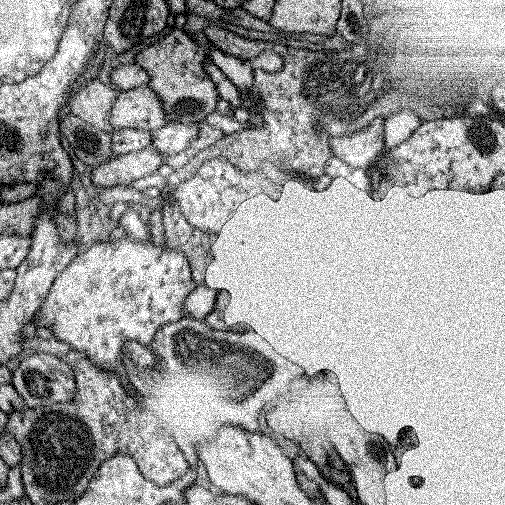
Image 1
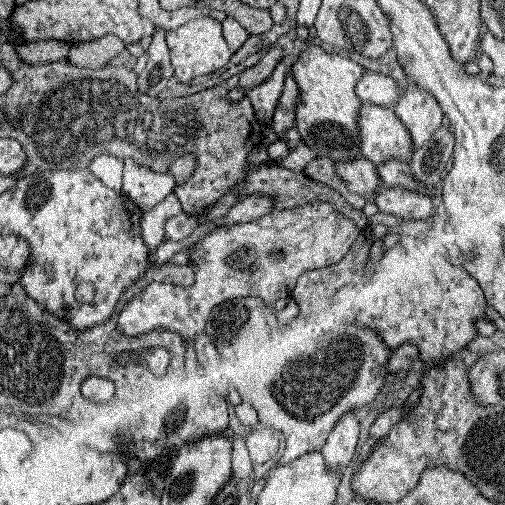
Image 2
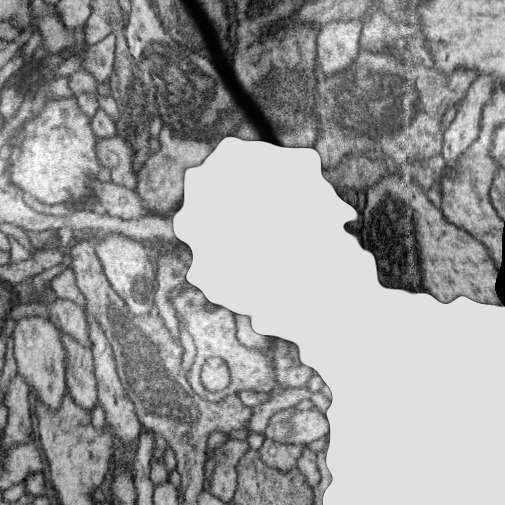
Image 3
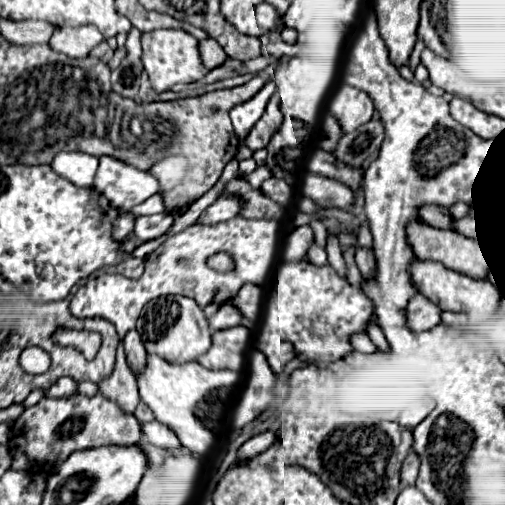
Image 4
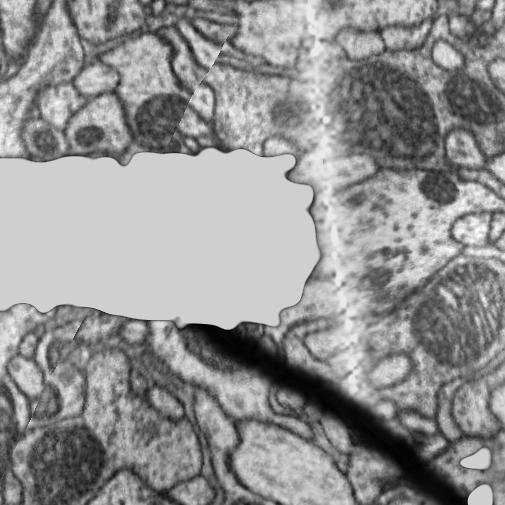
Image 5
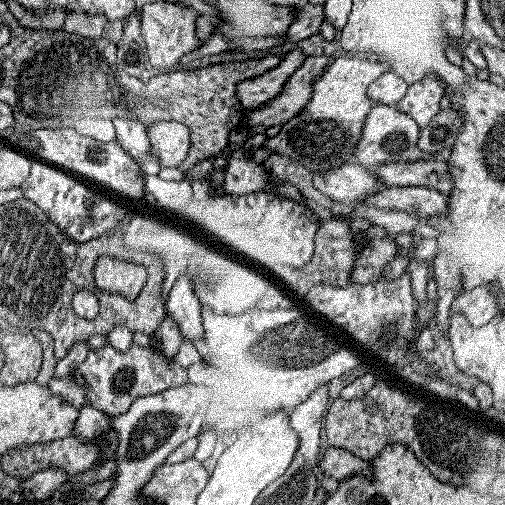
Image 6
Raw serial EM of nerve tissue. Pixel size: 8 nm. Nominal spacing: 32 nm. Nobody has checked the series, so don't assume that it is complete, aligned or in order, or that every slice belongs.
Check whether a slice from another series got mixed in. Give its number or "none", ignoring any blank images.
3

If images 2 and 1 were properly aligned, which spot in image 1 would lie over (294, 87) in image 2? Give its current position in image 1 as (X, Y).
(203, 65)

